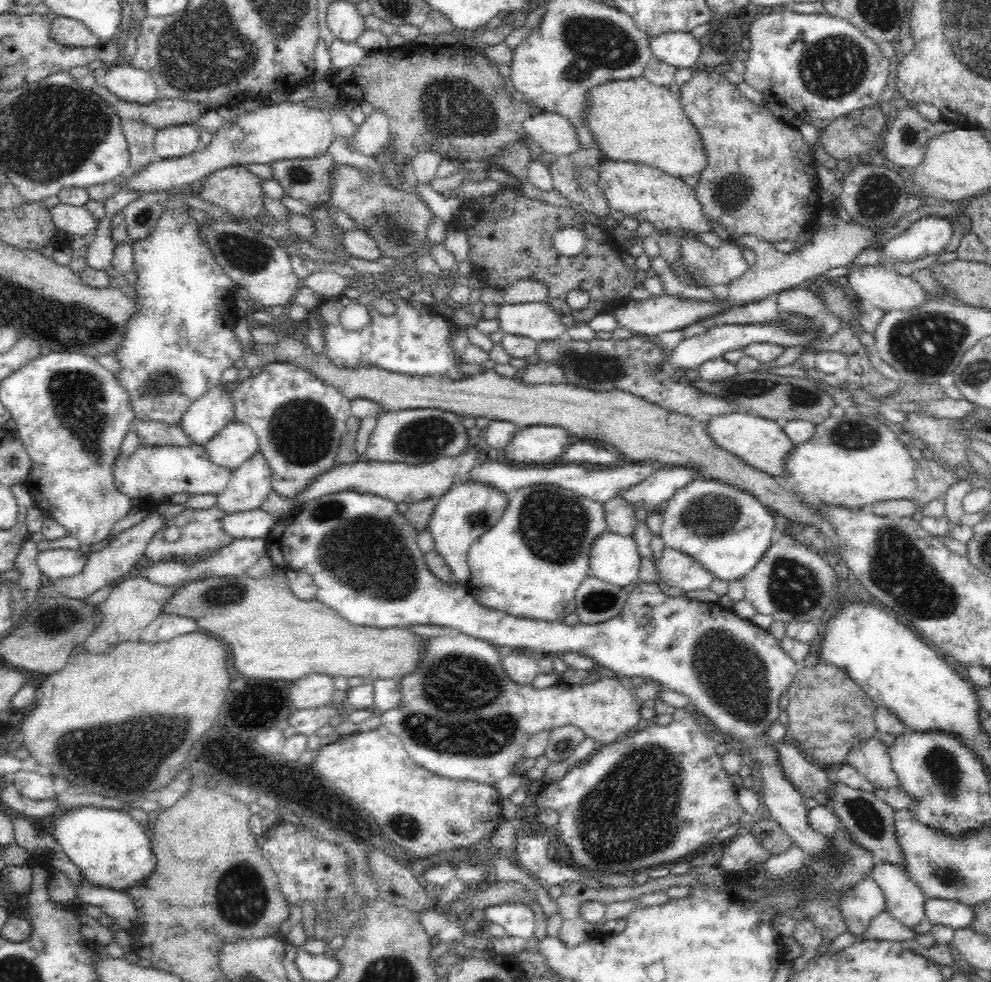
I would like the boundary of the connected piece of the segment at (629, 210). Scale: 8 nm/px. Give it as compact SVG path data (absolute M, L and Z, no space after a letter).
M605 159L596 170L596 184L606 199L609 210L622 212L624 217L632 216L639 223L650 222L655 230L662 234L666 230L694 234L712 229L711 222L702 214L694 188L684 184L682 179L669 176L646 164Z

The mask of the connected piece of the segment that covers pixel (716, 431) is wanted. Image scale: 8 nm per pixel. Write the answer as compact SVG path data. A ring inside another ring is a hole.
M736 410L710 417L705 425L708 436L716 446L737 456L748 466L775 478L785 474L783 460L794 444L773 420Z

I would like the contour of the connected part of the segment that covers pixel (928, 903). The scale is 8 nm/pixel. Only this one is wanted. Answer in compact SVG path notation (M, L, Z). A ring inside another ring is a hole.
M925 897L923 905L925 919L933 925L951 926L958 934L968 928L973 917L971 907L957 900Z

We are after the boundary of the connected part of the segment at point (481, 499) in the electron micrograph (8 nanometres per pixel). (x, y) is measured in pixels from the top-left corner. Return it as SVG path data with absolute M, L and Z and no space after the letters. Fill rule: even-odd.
M458 482L438 498L427 530L430 531L434 539L435 551L450 567L453 579L462 586L466 586L471 579L467 563L469 546L501 518L502 512L506 508L508 496L499 490L494 490L491 486L477 482Z

